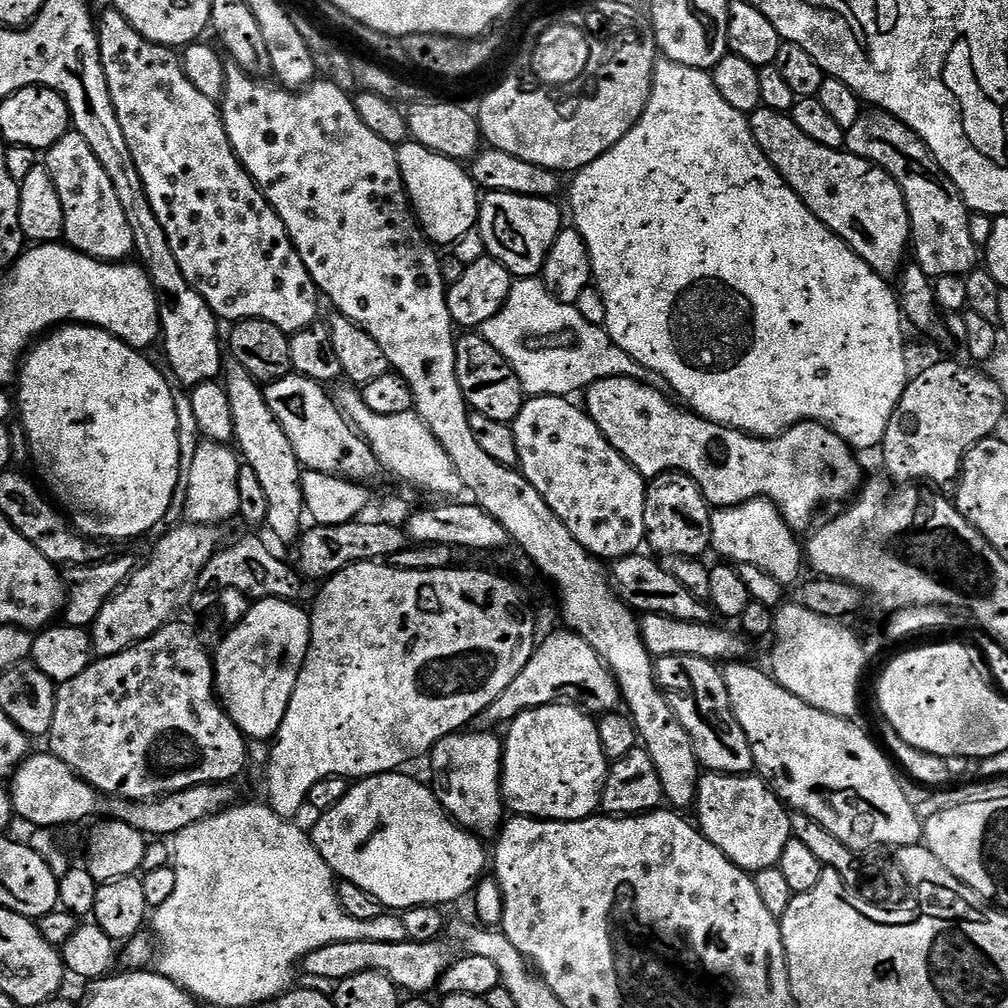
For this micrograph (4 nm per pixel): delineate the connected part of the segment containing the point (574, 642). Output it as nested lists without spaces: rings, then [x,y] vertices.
[[[571,630],[563,631],[539,641],[530,662],[526,662],[518,678],[514,678],[514,682],[510,682],[510,686],[506,686],[493,702],[490,715],[494,719],[511,722],[525,708],[541,708],[544,704],[561,702],[574,704],[589,714],[606,713],[621,707],[620,688],[608,665],[583,636]]]

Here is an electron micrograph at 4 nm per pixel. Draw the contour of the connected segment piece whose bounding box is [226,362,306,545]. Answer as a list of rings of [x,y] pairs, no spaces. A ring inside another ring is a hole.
[[[232,362],[229,365],[226,372],[232,377],[226,380],[226,387],[230,400],[230,415],[233,418],[232,434],[235,447],[243,463],[254,470],[254,478],[258,478],[258,486],[262,486],[262,494],[266,494],[267,531],[272,531],[282,543],[291,545],[299,540],[302,531],[300,519],[305,519],[306,516],[300,463],[294,454],[290,438],[286,438],[286,430],[278,426],[278,418],[274,418],[274,414],[270,414],[270,406],[266,406],[264,388],[244,371],[241,364]]]

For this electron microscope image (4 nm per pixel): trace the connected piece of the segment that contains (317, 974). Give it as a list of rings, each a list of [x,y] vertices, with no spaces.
[[[405,939],[404,942],[334,942],[330,946],[322,946],[310,954],[306,954],[302,961],[302,972],[313,976],[316,980],[332,980],[339,982],[350,978],[354,974],[363,972],[377,972],[395,982],[397,989],[408,994],[428,994],[431,988],[439,985],[440,978],[448,965],[453,963],[454,955],[448,948],[443,948],[440,942],[414,941]]]

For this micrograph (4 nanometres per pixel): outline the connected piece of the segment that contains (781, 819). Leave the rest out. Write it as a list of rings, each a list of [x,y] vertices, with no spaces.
[[[708,772],[696,785],[695,823],[701,834],[730,862],[749,874],[779,865],[786,842],[793,839],[792,816],[783,800],[772,791],[767,780],[756,774],[730,776],[727,772]]]

